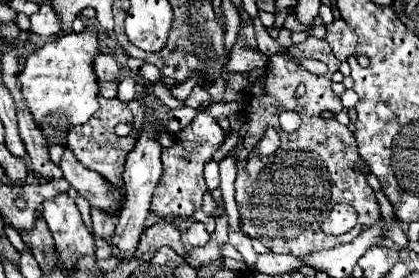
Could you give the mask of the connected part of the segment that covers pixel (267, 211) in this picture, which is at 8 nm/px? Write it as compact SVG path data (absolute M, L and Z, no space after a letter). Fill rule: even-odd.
M308 37L304 43L288 47L286 53L270 55L264 81L266 95L248 95L248 99L244 99L246 113L254 113L250 117L254 129L262 129L264 135L266 127L272 127L280 135L280 149L276 153L238 159L238 177L234 181L242 231L252 239L260 239L272 253L306 257L314 249L330 249L340 243L350 243L356 235L326 235L322 231L324 205L348 203L356 207L358 229L366 229L374 225L374 221L380 221L378 199L366 181L370 169L366 169L366 163L358 157L358 145L352 131L336 119L320 119L322 111L338 113L342 109L340 97L336 97L330 87L330 75L338 71L338 67L340 61L334 57L328 41ZM302 59L324 61L328 65L328 73L324 77L308 73L300 63ZM286 109L296 111L302 119L300 129L294 133L284 133L280 129L278 115Z

